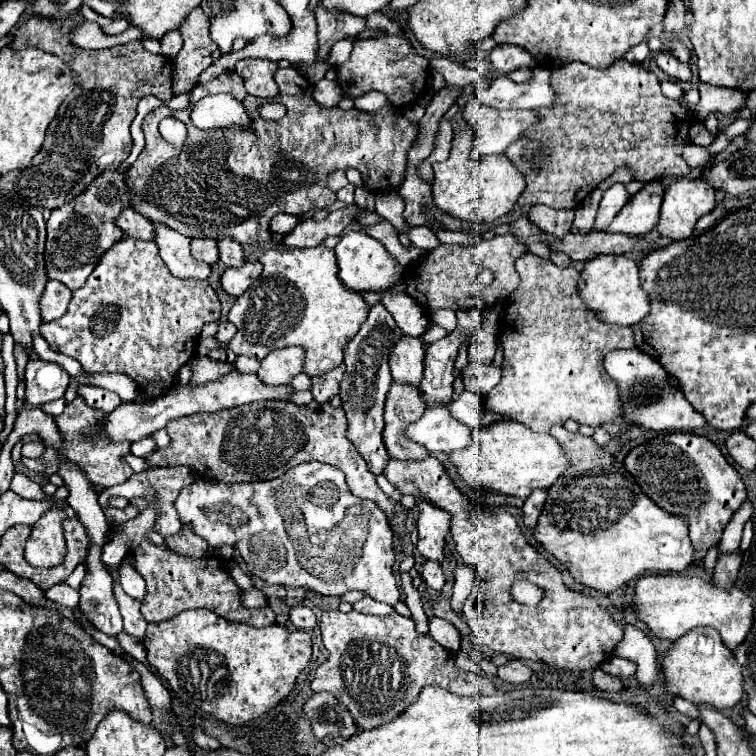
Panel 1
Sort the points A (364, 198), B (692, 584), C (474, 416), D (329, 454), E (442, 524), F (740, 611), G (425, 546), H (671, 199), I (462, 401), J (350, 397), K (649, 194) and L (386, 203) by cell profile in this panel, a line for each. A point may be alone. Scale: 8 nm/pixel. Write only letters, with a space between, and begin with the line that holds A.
A
B F
C I
D
E G
H
J
K
L

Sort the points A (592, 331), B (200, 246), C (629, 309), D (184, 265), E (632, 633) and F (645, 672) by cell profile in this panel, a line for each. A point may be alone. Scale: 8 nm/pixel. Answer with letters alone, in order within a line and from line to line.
A
B
C
D
E F

